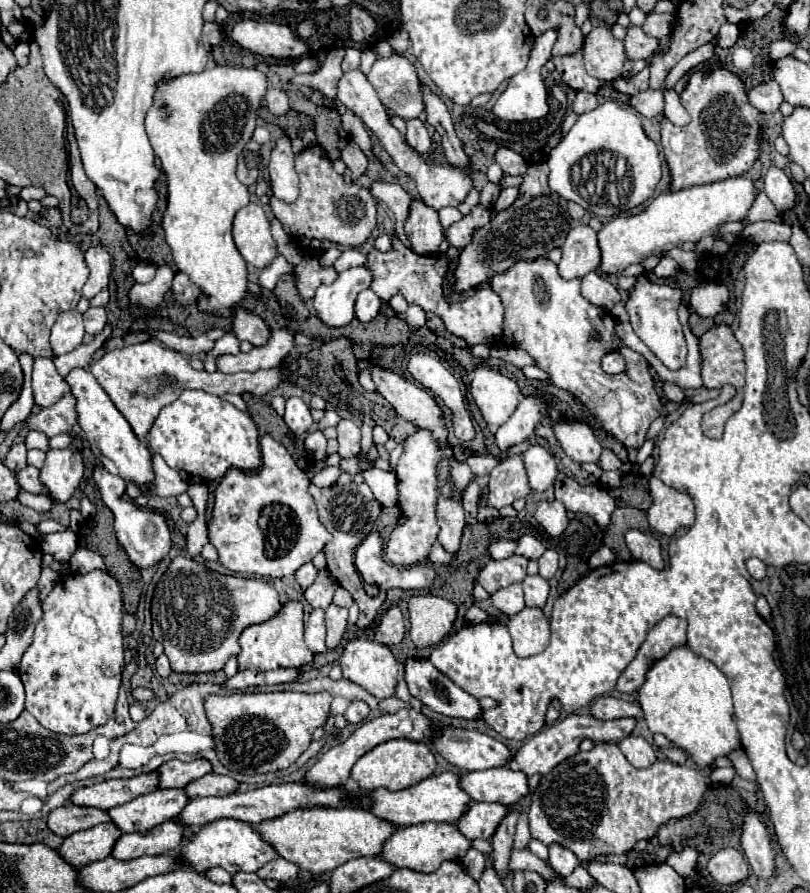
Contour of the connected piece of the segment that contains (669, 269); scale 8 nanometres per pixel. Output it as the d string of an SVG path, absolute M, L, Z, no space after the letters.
M663 258L657 266L655 266L655 274L657 276L661 276L661 278L667 278L667 276L673 276L675 272L679 270L679 266L677 266L677 262L673 260L673 258Z

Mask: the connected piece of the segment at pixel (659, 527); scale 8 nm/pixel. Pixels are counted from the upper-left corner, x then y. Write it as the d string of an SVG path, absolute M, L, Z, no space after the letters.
M655 476L649 478L649 490L653 498L651 508L647 510L651 530L671 536L675 530L683 526L689 528L695 522L695 504L691 494L667 486Z

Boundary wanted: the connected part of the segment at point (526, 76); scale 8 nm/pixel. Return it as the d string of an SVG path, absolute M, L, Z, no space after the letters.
M551 28L547 32L543 32L541 36L535 38L535 44L533 44L533 50L531 50L531 58L529 58L529 64L523 72L515 74L505 92L497 98L495 106L493 106L493 114L501 120L507 120L507 122L525 122L525 120L541 120L549 114L549 94L547 94L547 88L545 88L545 82L541 78L541 68L545 66L545 62L551 58L551 48L555 44L559 36L559 30L557 28Z

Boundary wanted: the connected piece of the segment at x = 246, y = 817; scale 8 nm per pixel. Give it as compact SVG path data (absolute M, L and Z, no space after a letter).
M291 782L291 784L281 784L281 786L265 786L265 788L257 788L257 790L249 790L249 792L233 792L227 794L223 798L193 798L187 802L187 806L183 808L183 812L179 814L177 822L187 826L187 828L199 828L203 824L215 822L219 818L235 818L241 822L247 822L251 826L257 826L263 820L269 818L277 818L289 810L295 808L303 808L303 806L345 806L345 796L343 796L343 788L335 788L335 792L311 792L311 788L307 788L301 782Z

